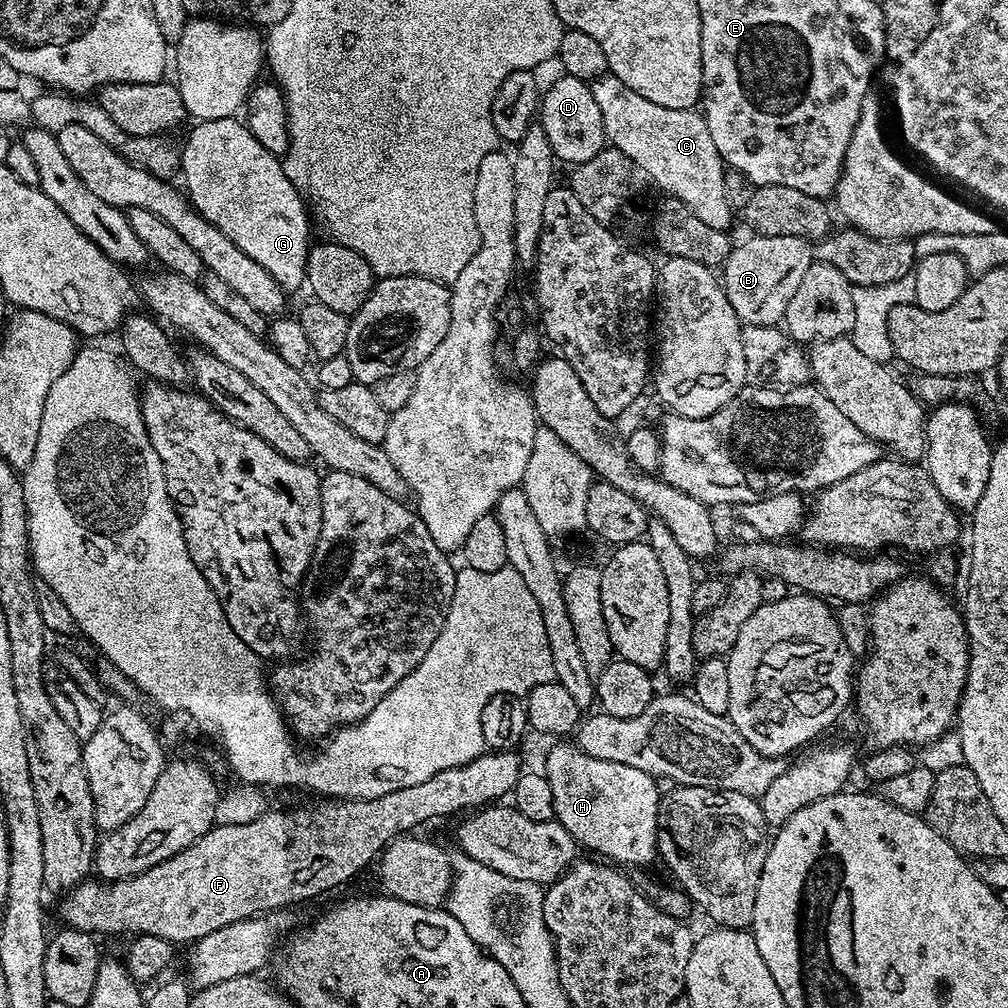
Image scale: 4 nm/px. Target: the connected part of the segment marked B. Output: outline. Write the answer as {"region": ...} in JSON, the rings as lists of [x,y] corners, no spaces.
{"region":[[[752,234],[749,237],[749,240],[737,243],[723,262],[724,293],[730,298],[730,306],[734,306],[734,314],[738,314],[741,325],[771,328],[783,321],[790,298],[794,298],[806,270],[814,263],[814,244],[797,236]]]}

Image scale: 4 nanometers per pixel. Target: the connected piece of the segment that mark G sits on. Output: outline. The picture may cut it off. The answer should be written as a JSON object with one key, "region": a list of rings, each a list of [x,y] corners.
{"region":[[[236,116],[201,120],[191,126],[192,133],[182,144],[180,167],[183,187],[192,207],[218,226],[218,230],[222,230],[222,234],[238,246],[238,250],[250,254],[250,258],[254,258],[254,262],[258,262],[258,266],[262,266],[262,270],[266,270],[266,274],[270,274],[270,278],[274,278],[285,293],[292,294],[295,288],[303,289],[308,274],[310,212],[301,189],[288,175],[285,165],[276,161],[279,160],[277,153],[266,150],[266,146],[254,138],[247,123]]]}

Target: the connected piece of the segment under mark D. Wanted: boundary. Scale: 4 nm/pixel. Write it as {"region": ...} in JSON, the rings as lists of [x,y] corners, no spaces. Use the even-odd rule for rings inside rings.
{"region":[[[560,74],[549,88],[547,85],[543,89],[538,109],[538,123],[546,130],[546,138],[550,138],[550,146],[557,161],[564,163],[565,160],[568,166],[590,162],[594,154],[606,147],[602,110],[598,110],[598,105],[594,102],[589,81]]]}

